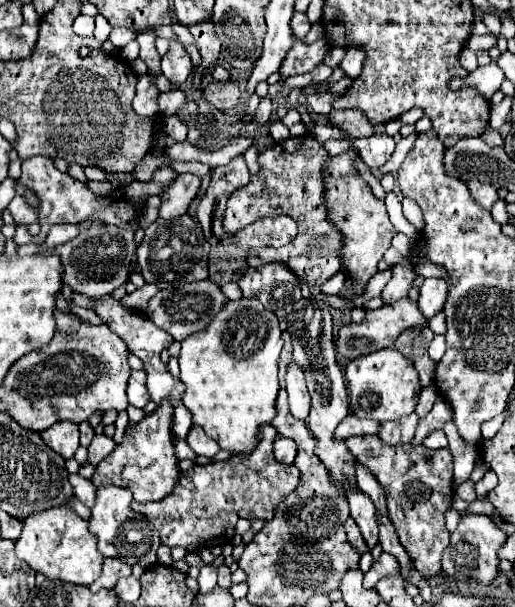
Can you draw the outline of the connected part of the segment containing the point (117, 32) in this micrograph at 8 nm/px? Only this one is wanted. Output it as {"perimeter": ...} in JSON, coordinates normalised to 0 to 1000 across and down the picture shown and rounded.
{"perimeter":[[[219,46],[216,56],[212,56],[212,69],[223,76],[223,79],[239,79],[243,72],[250,72],[254,66],[262,66],[266,53],[250,49],[250,46]]]}

